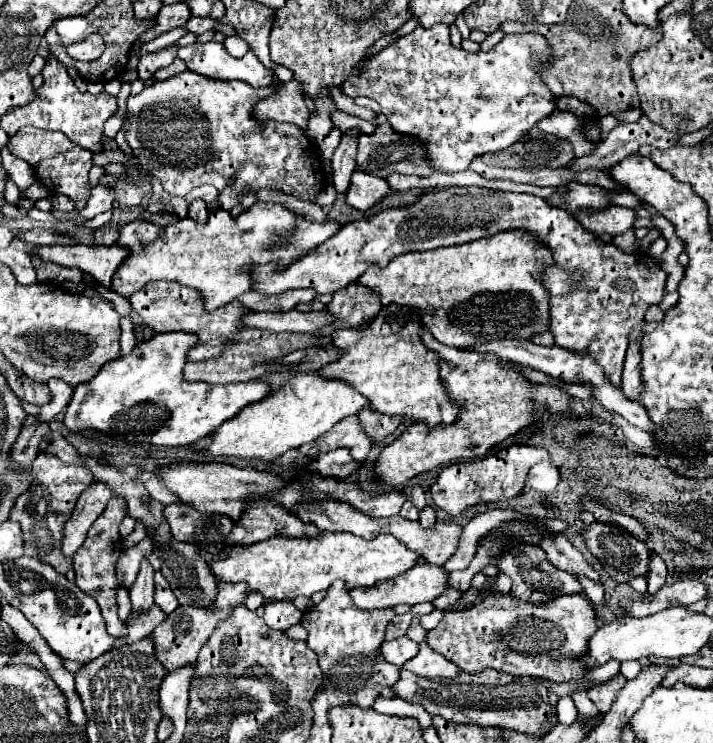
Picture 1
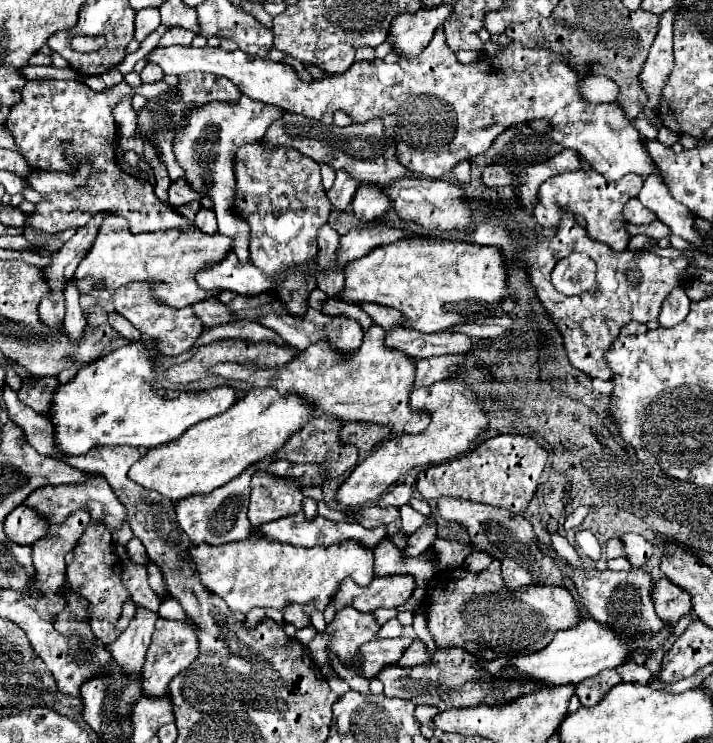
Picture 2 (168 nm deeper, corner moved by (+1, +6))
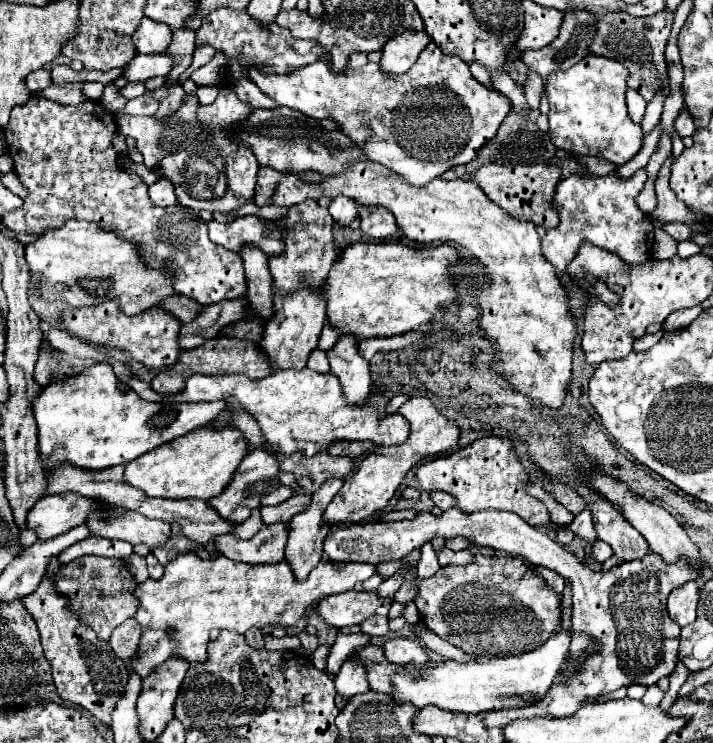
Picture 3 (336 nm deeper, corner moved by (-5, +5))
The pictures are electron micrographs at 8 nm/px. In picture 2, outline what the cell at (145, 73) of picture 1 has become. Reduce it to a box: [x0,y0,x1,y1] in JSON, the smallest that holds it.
[140,64,164,82]

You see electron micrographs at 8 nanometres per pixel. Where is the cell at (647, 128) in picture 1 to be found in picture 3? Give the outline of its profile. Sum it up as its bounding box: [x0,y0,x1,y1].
[470,163,560,229]

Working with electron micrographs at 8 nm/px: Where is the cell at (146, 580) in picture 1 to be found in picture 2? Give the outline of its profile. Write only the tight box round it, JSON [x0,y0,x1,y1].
[108,606,158,678]

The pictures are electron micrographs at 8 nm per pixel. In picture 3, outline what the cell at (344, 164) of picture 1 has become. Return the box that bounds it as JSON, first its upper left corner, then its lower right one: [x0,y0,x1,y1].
[328,195,358,227]

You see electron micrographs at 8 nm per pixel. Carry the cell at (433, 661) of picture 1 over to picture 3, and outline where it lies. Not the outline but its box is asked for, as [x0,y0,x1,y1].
[384,637,428,665]

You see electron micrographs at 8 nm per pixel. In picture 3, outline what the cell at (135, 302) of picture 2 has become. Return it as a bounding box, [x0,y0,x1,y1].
[60,301,182,371]

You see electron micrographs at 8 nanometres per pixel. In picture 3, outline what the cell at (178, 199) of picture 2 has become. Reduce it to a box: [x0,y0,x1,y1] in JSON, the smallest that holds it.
[148,179,178,207]

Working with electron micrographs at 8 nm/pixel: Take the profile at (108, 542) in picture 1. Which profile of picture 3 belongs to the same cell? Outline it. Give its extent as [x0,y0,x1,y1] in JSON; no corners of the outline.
[54,555,136,641]

